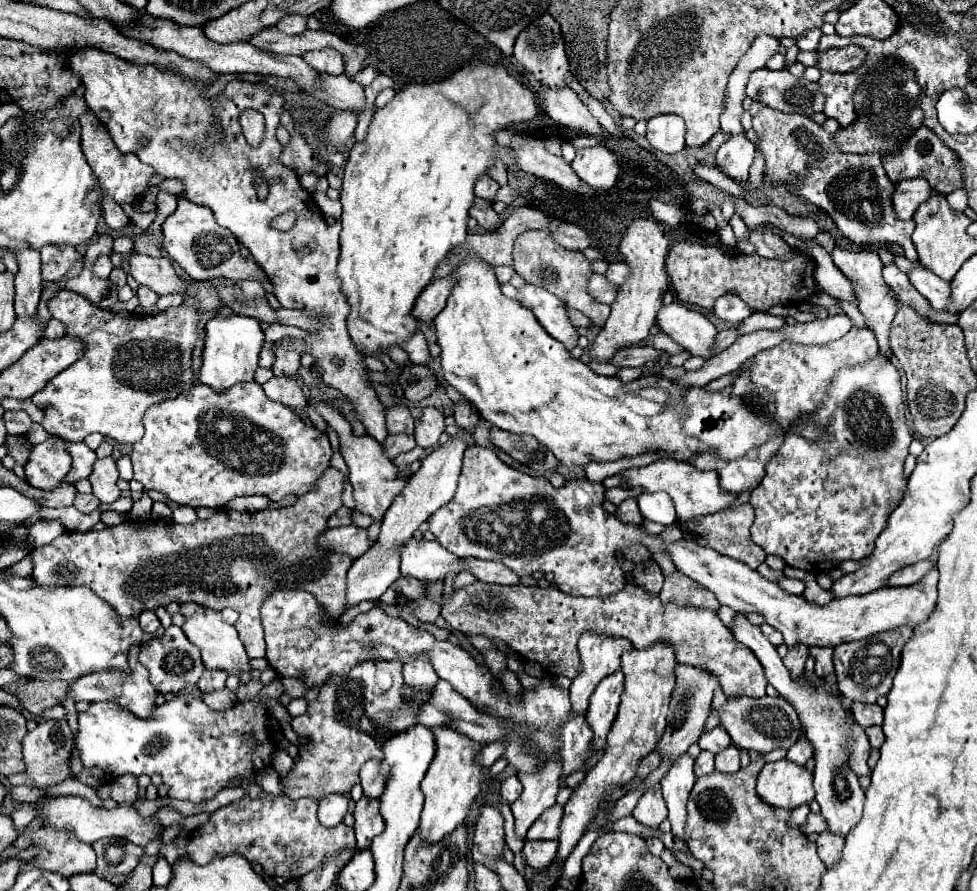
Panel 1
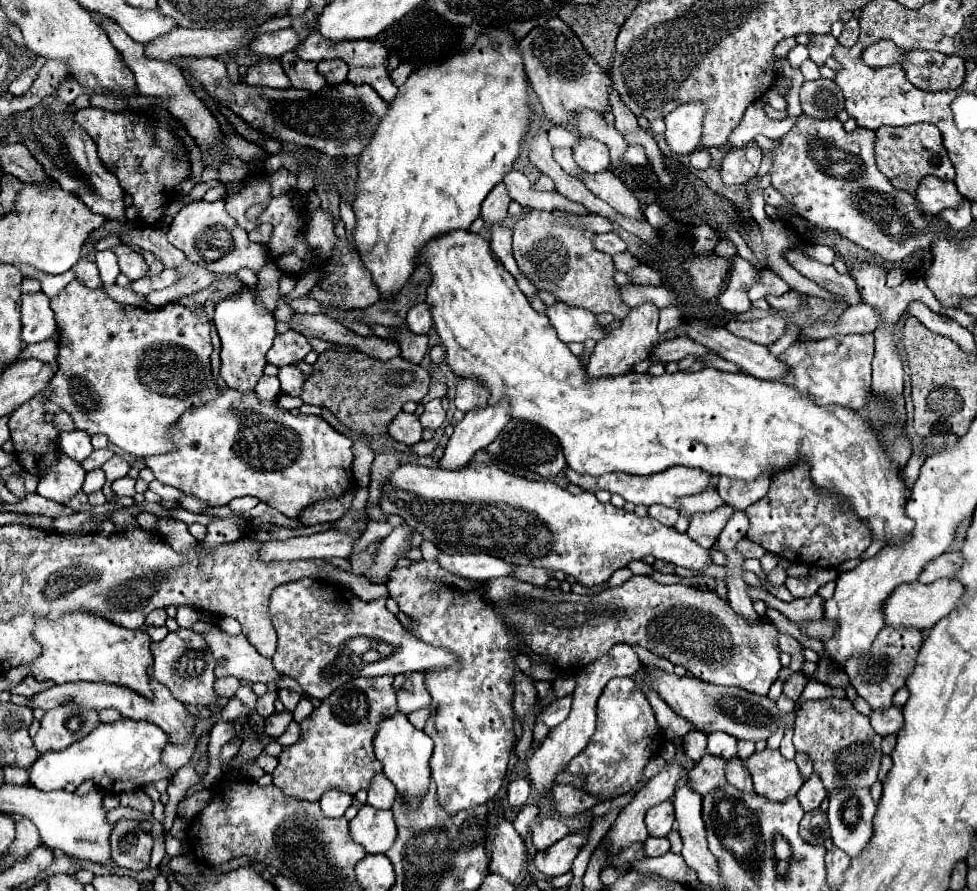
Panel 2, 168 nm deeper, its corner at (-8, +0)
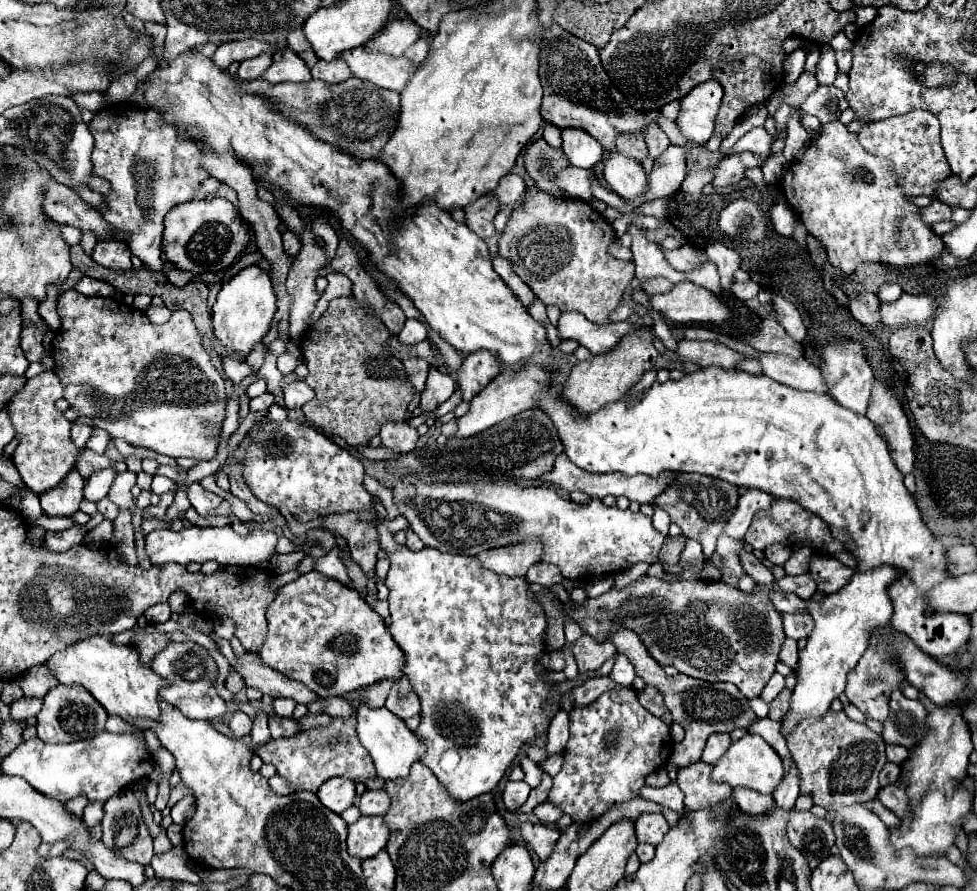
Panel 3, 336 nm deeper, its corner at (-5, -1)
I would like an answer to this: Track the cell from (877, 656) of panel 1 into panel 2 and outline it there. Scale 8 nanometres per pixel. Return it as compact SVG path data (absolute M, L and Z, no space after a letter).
M885 626L877 640L873 642L871 650L863 656L853 656L845 664L845 672L851 680L851 686L857 690L857 694L873 708L873 710L885 710L891 708L893 694L905 686L907 676L915 668L915 658L919 654L919 648L923 646L923 636L915 628L893 628Z

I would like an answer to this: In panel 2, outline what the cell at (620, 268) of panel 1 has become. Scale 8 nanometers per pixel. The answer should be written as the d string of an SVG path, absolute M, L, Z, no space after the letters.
M641 264L629 276L631 276L633 284L649 284L649 286L659 286L661 284L661 272L655 270L653 266Z

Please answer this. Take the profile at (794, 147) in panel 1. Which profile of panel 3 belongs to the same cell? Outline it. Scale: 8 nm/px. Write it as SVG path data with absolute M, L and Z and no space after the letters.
M840 121L820 127L804 157L790 163L782 185L790 207L798 213L808 233L826 247L828 261L846 275L862 261L902 267L932 261L944 249L942 239L922 221L920 207L910 203L894 185L890 163L866 153L858 137L848 133Z

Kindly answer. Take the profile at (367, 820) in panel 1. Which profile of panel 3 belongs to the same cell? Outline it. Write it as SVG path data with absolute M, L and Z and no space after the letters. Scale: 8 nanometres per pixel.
M362 815L356 823L348 825L348 853L358 859L370 859L386 847L390 839L390 829L384 817Z

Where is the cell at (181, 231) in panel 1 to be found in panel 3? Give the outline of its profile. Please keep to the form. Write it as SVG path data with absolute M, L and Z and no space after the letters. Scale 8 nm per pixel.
M204 199L176 205L164 221L166 259L184 271L224 271L236 263L250 241L250 225L236 213L228 199Z

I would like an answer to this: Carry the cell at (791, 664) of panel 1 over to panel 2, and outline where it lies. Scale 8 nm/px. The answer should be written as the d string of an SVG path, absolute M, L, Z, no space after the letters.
M795 672L795 674L783 684L783 696L787 696L789 700L795 702L795 700L801 696L805 684L807 684L805 674L803 674L803 672Z

